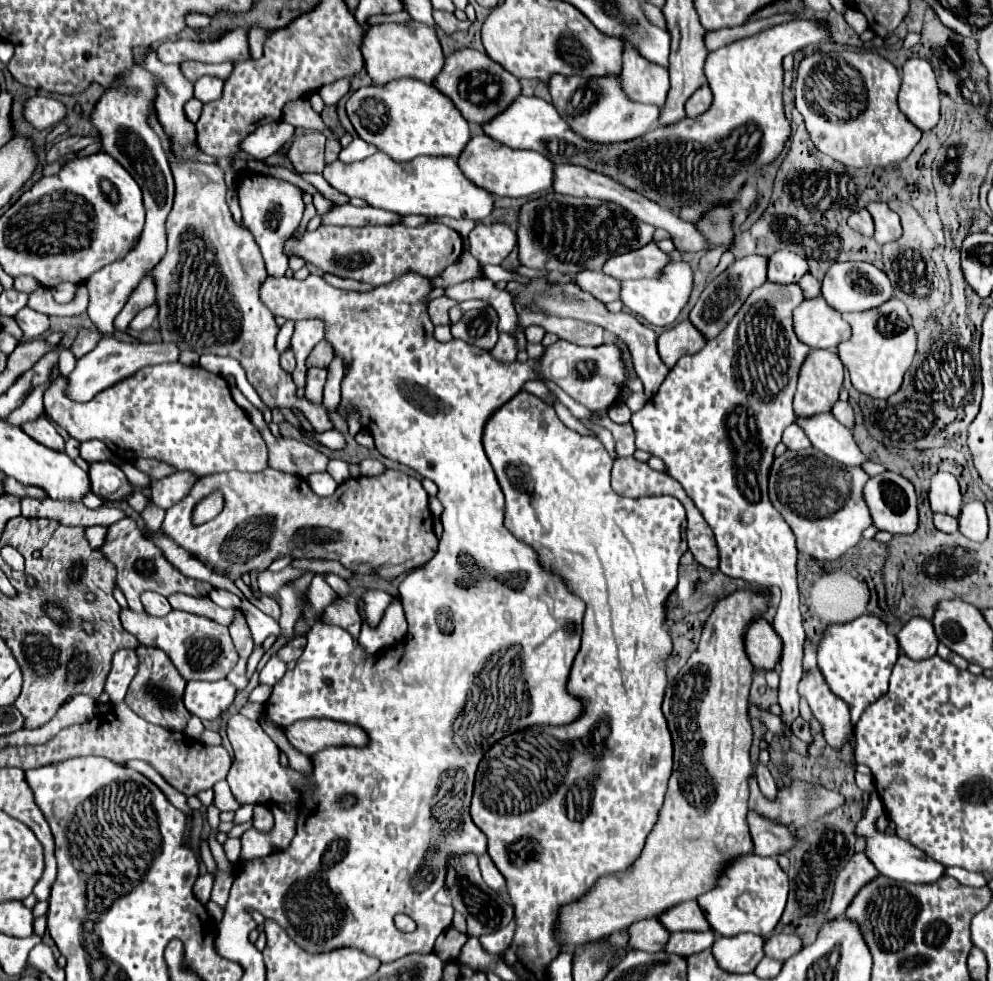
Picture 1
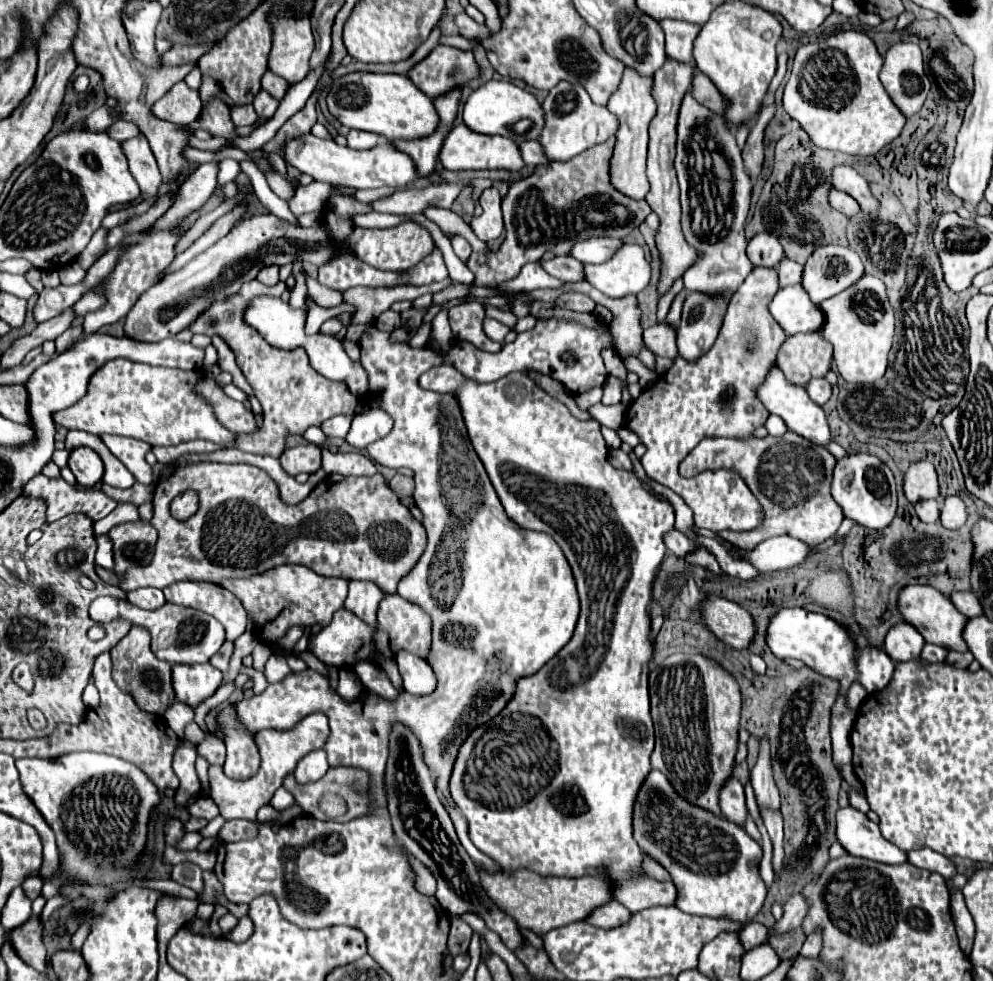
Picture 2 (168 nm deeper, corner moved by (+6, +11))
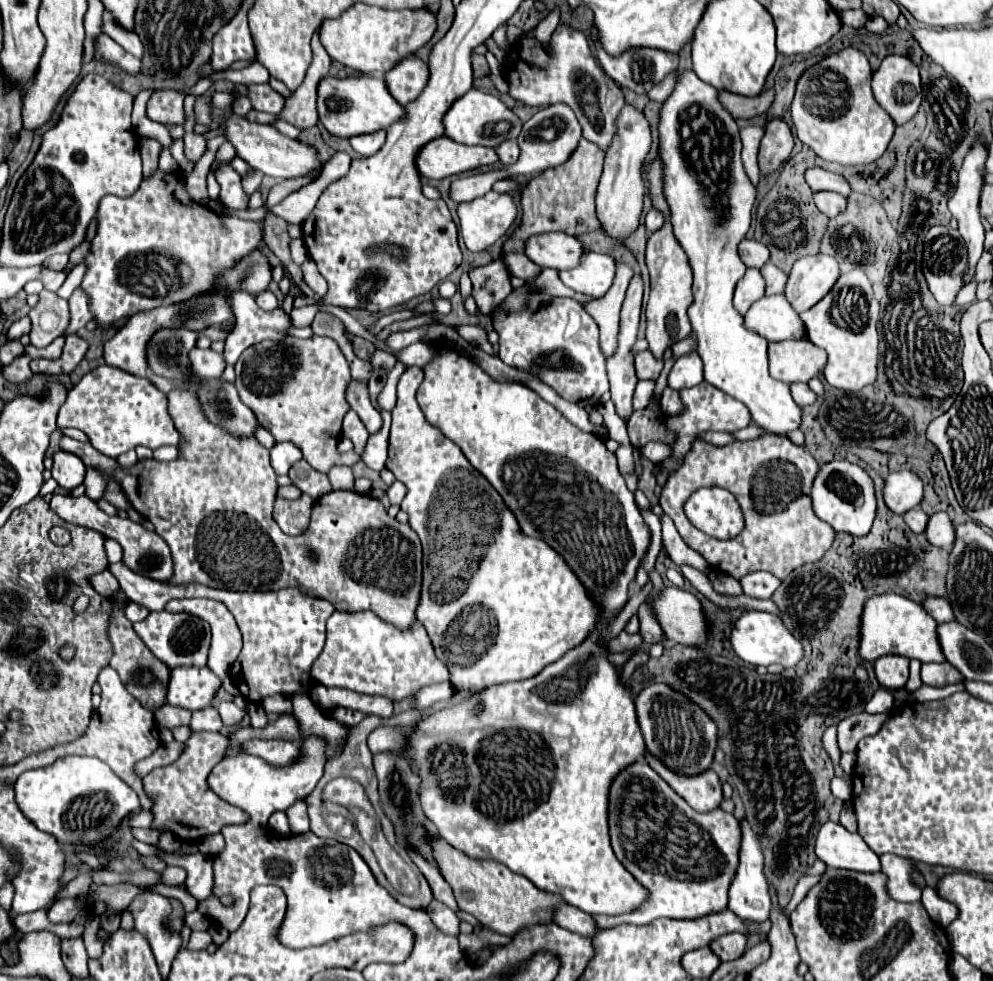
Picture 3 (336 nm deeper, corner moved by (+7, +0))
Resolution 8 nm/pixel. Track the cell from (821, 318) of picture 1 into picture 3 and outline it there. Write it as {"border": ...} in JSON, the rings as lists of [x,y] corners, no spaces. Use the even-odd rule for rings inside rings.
{"border":[[[765,296],[757,300],[745,314],[745,326],[769,342],[805,338],[805,326],[801,326],[799,314],[789,306],[785,296]]]}

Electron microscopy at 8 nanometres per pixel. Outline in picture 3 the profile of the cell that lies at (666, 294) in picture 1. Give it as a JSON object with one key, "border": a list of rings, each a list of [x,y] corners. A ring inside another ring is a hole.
{"border":[[[585,252],[581,264],[573,270],[559,272],[559,278],[565,286],[579,294],[587,294],[591,298],[601,298],[607,294],[613,284],[617,272],[617,258],[611,254]]]}

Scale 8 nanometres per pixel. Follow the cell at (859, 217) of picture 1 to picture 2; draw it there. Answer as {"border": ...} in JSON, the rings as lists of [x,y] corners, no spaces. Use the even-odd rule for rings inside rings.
{"border":[[[830,189],[828,201],[830,201],[830,205],[832,205],[836,211],[840,211],[840,213],[844,213],[844,215],[848,215],[848,217],[850,217],[850,215],[856,215],[856,213],[860,211],[858,203],[856,203],[850,195],[846,195],[846,193],[838,191],[838,189]]]}

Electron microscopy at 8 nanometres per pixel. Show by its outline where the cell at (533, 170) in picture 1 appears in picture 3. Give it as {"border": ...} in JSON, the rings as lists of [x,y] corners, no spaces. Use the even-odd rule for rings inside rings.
{"border":[[[441,136],[421,148],[417,156],[417,168],[421,176],[431,180],[443,180],[467,170],[491,166],[499,162],[497,152],[487,146],[465,146],[453,142],[449,136]]]}

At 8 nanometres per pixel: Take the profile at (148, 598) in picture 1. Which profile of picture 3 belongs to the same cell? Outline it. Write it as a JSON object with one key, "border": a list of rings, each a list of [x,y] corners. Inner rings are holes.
{"border":[[[129,602],[129,604],[125,606],[125,616],[127,616],[131,622],[139,622],[139,620],[147,618],[149,612],[151,612],[151,610],[145,610],[145,606],[137,606],[135,602]]]}

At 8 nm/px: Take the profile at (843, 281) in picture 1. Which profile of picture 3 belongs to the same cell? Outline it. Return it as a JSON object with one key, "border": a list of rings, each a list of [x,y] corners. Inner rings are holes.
{"border":[[[805,256],[797,260],[793,270],[789,272],[785,296],[801,314],[817,304],[821,298],[825,298],[829,290],[833,290],[839,274],[841,270],[833,256]]]}

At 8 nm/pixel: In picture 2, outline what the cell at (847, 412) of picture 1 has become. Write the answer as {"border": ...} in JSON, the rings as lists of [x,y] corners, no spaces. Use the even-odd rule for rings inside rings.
{"border":[[[810,379],[806,385],[804,385],[806,393],[810,395],[810,399],[816,403],[816,405],[824,405],[828,399],[830,399],[830,393],[832,393],[832,387],[826,379]]]}

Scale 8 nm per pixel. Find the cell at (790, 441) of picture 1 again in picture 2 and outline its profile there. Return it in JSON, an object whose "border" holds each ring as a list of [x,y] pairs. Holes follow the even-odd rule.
{"border":[[[770,415],[768,419],[766,419],[766,423],[764,423],[764,427],[766,427],[766,431],[768,431],[768,435],[784,435],[786,433],[786,423],[778,417],[778,415]]]}

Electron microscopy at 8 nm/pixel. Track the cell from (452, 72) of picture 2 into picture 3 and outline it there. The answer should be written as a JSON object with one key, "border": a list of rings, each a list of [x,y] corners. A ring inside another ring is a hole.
{"border":[[[409,56],[385,74],[385,82],[391,96],[407,106],[417,94],[421,94],[421,90],[425,90],[425,82],[429,82],[429,66],[421,58]]]}

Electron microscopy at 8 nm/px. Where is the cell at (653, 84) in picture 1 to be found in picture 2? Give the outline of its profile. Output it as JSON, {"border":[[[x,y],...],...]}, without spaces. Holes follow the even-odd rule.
{"border":[[[626,69],[618,91],[608,101],[608,111],[618,119],[614,155],[610,159],[610,183],[616,191],[630,199],[644,199],[648,193],[646,179],[646,147],[648,147],[648,125],[656,115],[656,103],[650,95],[652,77],[642,77],[636,71]]]}

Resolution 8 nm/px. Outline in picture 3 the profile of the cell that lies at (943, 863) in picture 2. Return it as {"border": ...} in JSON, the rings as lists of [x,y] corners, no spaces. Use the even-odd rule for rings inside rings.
{"border":[[[883,854],[881,856],[881,866],[885,874],[889,874],[889,882],[887,888],[891,890],[889,894],[895,896],[895,900],[901,902],[915,902],[921,900],[921,886],[913,886],[913,874],[911,872],[919,872],[919,868],[915,866],[913,860],[909,858],[901,858],[895,854]]]}

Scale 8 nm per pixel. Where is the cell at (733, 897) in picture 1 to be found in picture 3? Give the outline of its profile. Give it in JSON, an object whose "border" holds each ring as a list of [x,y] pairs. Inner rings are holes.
{"border":[[[637,762],[625,768],[613,782],[609,794],[609,826],[611,826],[611,846],[619,862],[651,892],[651,898],[635,912],[623,916],[595,916],[601,930],[631,922],[649,924],[657,918],[703,918],[705,914],[717,914],[717,910],[727,910],[729,886],[739,866],[741,848],[741,826],[739,820],[725,812],[713,810],[707,814],[695,812],[675,790],[653,770],[647,762]]]}

